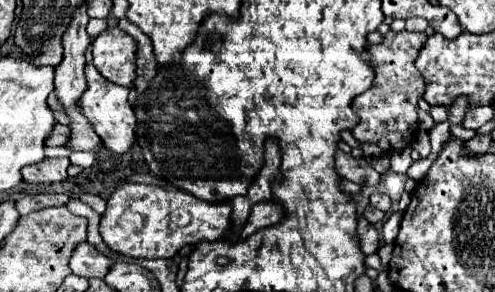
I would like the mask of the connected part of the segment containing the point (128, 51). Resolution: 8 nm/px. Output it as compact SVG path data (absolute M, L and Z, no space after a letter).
M109 28L93 40L93 66L113 84L131 86L137 68L137 42L119 28Z

